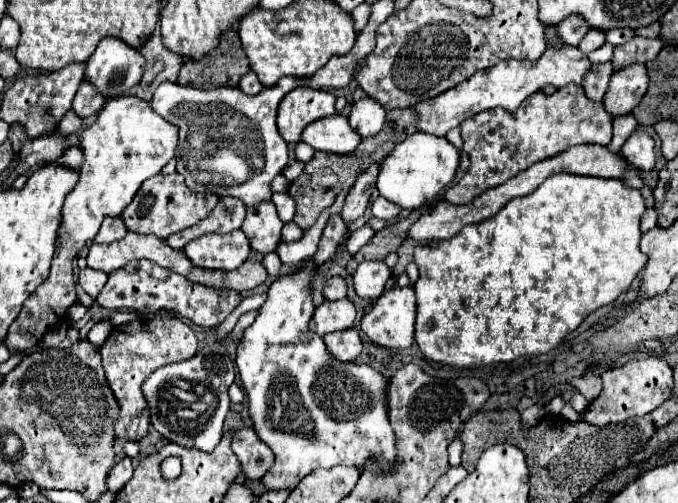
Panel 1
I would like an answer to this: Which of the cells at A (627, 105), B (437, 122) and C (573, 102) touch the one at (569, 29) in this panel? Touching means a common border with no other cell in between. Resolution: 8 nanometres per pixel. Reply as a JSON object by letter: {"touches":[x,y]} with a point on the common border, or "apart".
{"A":"apart","B":{"touches":[561,41]},"C":"apart"}

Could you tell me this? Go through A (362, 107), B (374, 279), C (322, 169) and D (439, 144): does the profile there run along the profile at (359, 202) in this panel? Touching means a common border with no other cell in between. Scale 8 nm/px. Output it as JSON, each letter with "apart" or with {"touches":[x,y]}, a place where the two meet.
{"A":"apart","B":"apart","C":{"touches":[362,173]},"D":{"touches":[377,175]}}

